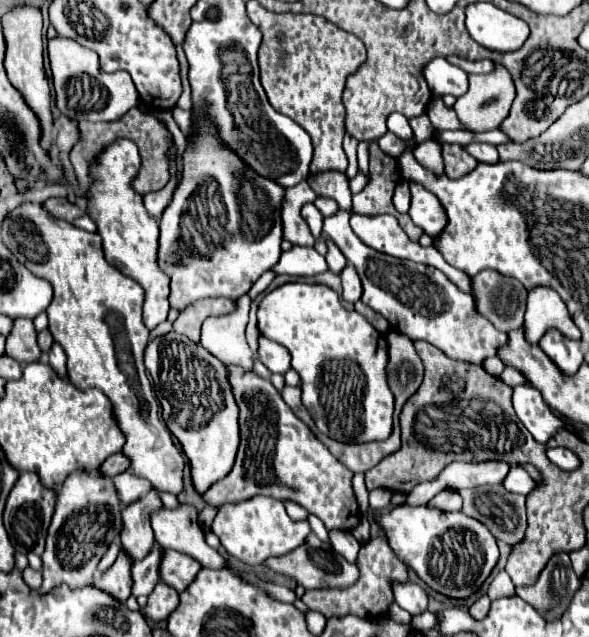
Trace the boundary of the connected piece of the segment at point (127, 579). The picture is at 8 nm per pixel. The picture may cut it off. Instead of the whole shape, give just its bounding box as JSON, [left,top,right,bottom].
[94,551,132,603]

